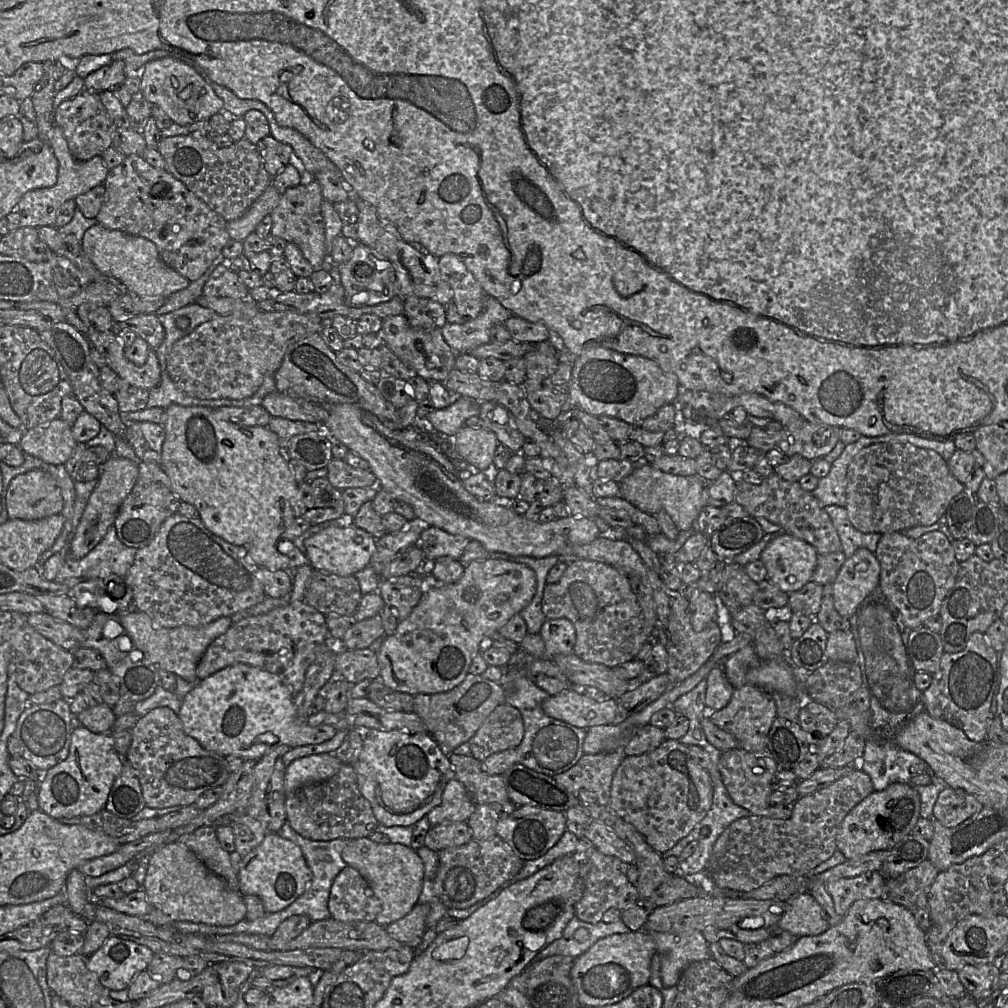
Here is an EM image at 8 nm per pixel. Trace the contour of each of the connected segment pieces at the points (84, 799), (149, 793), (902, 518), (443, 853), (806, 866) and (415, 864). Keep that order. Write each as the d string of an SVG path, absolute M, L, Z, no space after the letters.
M86 727L74 729L68 757L41 773L37 791L39 810L60 820L90 816L105 809L112 785L122 771L123 758L115 749L112 732L96 734Z
M158 707L139 718L131 730L132 742L125 759L136 770L145 804L149 808L168 808L195 804L208 789L222 786L230 773L225 756L204 749L187 735L178 715L168 707Z
M881 442L861 449L847 471L846 510L851 524L863 533L900 532L916 526L934 524L945 514L950 501L964 490L948 468L947 462L934 450L901 442Z
M498 836L480 841L471 839L466 844L446 848L437 852L439 866L434 879L434 894L446 908L465 909L489 896L503 883L513 878L523 867L524 860L517 857L512 849Z
M856 767L851 773L830 786L798 798L793 803L792 814L788 819L751 815L734 821L715 842L704 874L697 880L705 881L717 890L731 889L750 892L780 875L811 877L811 871L837 851L836 835L845 816L872 792L874 792L874 787L871 778Z
M368 837L348 839L341 857L348 866L356 869L369 883L381 902L381 911L375 922L386 926L405 916L415 904L421 892L424 865L416 850L401 843L380 844Z

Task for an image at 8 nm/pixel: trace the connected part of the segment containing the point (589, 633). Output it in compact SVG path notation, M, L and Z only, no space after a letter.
M581 558L568 563L558 582L545 585L542 612L547 619L566 618L573 624L576 632L573 654L585 662L610 668L634 659L653 631L653 627L650 627L644 618L629 578L611 565Z

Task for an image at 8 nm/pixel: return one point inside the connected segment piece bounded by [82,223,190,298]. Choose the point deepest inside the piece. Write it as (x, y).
(133, 261)

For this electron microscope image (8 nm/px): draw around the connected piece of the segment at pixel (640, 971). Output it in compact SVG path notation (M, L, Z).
M645 930L613 934L598 940L574 959L570 971L581 1007L615 1004L628 997L636 988L648 984L651 959L655 953L654 939Z

